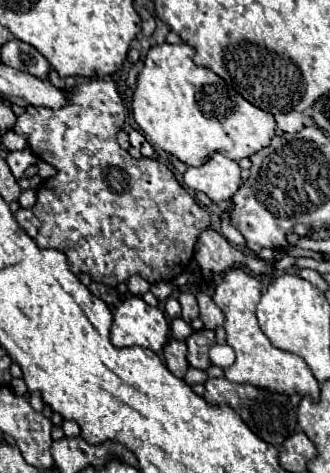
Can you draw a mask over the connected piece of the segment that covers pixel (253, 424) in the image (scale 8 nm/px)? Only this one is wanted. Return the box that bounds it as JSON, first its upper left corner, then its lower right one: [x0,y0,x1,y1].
[205,377,297,447]

